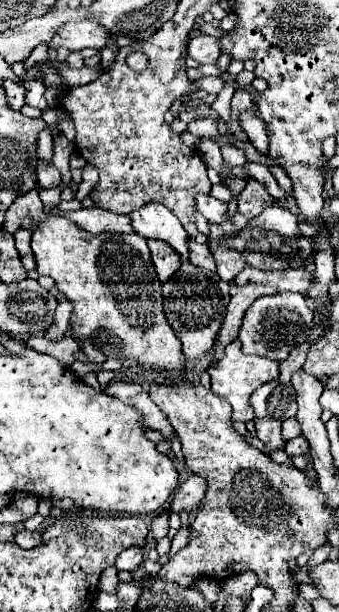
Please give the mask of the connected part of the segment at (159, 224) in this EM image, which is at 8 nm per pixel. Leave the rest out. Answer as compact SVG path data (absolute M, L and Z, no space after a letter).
M152 202L150 206L142 206L140 210L132 212L132 226L134 232L138 232L140 236L144 236L146 240L162 240L168 246L172 246L180 260L186 262L188 260L188 234L182 228L180 220L166 208L166 206L158 206L158 202Z

